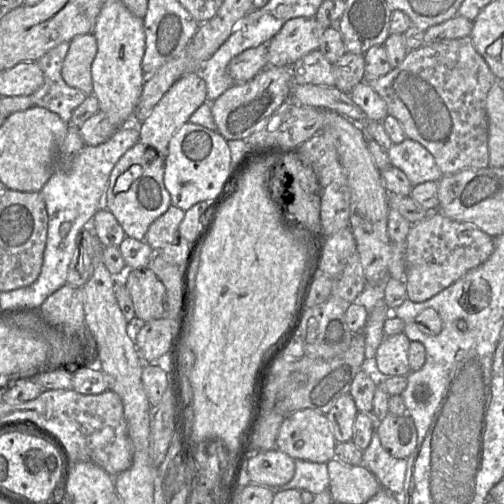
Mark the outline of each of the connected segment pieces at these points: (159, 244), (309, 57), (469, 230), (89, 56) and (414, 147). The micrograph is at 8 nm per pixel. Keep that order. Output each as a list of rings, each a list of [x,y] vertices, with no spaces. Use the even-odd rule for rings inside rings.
[[[171,205],[165,213],[150,224],[144,241],[154,251],[160,251],[163,246],[173,241],[184,215],[184,210]]]
[[[313,50],[292,66],[295,84],[334,86],[332,65],[320,50]]]
[[[441,212],[431,213],[412,224],[405,243],[407,298],[424,302],[464,276],[469,270],[484,263],[494,251],[494,238],[477,226],[454,221]]]
[[[92,32],[73,37],[62,65],[65,83],[86,95],[92,94],[91,65],[96,54],[97,41]]]
[[[412,139],[393,143],[388,149],[388,156],[391,166],[403,171],[413,187],[424,182],[438,182],[443,176],[433,155]]]

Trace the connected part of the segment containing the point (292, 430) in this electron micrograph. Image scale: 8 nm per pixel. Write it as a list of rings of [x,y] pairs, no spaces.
[[[302,409],[285,416],[276,448],[293,459],[327,463],[335,457],[337,441],[326,415]]]

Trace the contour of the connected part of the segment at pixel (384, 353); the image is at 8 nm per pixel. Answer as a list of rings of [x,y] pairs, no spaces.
[[[404,333],[385,337],[376,351],[376,364],[382,378],[407,376],[409,365],[409,347],[411,341]]]

